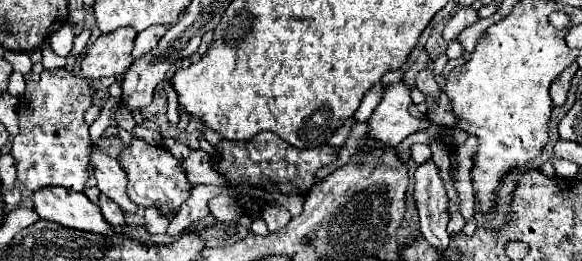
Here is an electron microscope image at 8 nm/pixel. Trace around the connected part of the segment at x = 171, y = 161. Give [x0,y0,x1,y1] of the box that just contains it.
[117,138,191,212]

